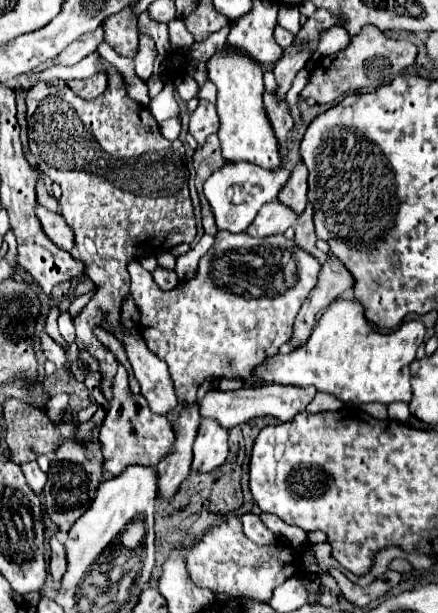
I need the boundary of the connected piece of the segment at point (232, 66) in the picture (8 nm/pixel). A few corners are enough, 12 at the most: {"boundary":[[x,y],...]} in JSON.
{"boundary":[[236,48],[208,60],[222,156],[278,168],[262,66]]}

